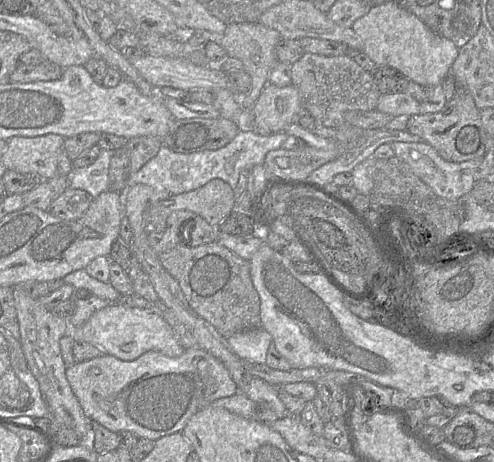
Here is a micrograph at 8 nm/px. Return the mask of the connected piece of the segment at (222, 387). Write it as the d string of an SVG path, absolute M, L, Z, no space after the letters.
M201 348L185 349L183 354L171 358L160 352L148 351L133 361L123 361L104 353L85 362L76 362L66 368L66 378L77 397L84 414L108 430L128 431L138 438L152 441L173 433L182 432L189 419L214 401L234 396L238 386L224 364Z

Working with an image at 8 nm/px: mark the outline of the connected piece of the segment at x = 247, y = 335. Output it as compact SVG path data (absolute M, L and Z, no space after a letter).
M263 328L238 332L227 338L227 344L243 362L266 363L272 336Z

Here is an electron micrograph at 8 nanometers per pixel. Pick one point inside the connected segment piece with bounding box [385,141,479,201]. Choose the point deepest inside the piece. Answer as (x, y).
(454, 181)

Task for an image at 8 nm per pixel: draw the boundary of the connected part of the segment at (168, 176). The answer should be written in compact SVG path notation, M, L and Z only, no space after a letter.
M239 131L224 147L195 153L177 153L162 144L155 157L143 165L139 171L129 175L127 188L136 184L145 184L157 191L177 195L196 190L213 179L221 179L227 182L234 191L237 188L240 173L249 171L256 165L263 165L266 154L280 149L287 137L285 132L262 136L255 131Z

